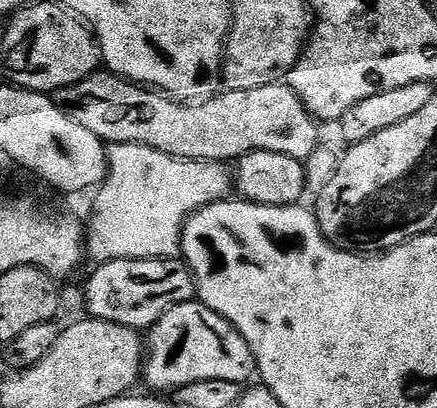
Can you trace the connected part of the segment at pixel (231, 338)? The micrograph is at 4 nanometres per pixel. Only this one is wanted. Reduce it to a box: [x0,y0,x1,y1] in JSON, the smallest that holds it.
[144,299,255,391]

